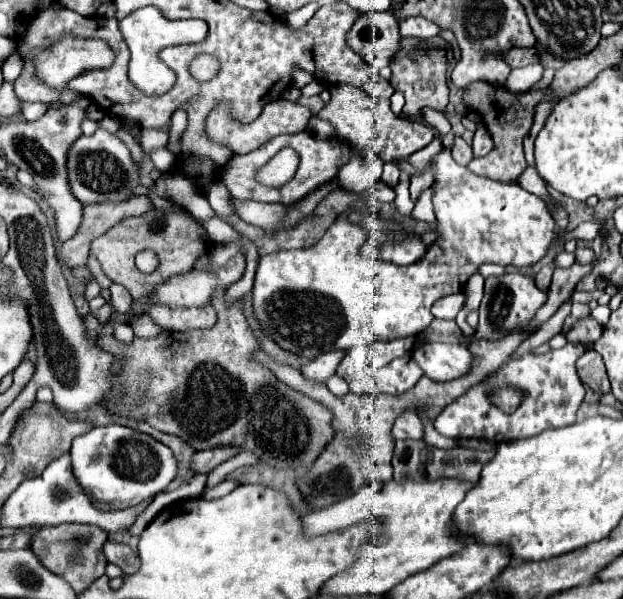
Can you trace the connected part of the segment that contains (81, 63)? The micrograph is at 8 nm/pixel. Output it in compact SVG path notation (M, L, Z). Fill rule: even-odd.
M49 48L41 54L35 54L33 56L33 62L35 62L35 70L37 70L37 76L51 88L57 88L57 90L63 90L65 84L79 76L81 72L85 70L93 70L93 68L109 68L109 64L113 62L113 50L111 48Z

